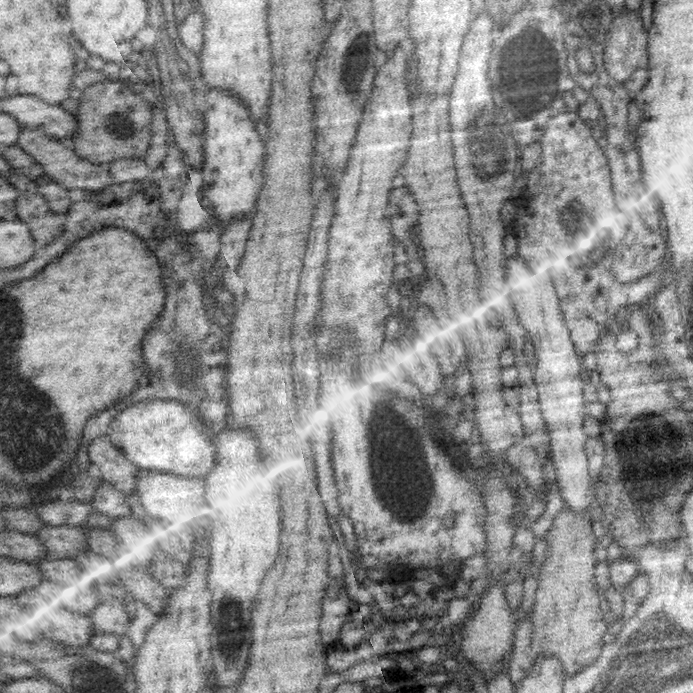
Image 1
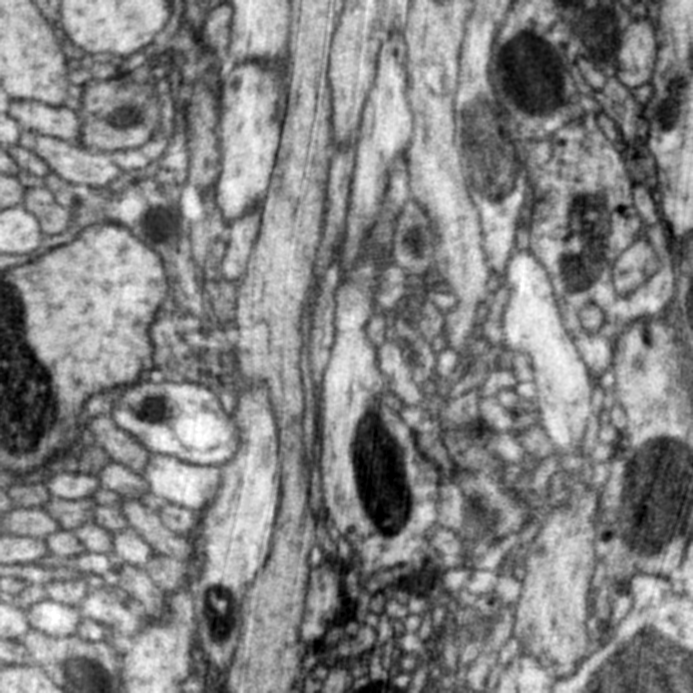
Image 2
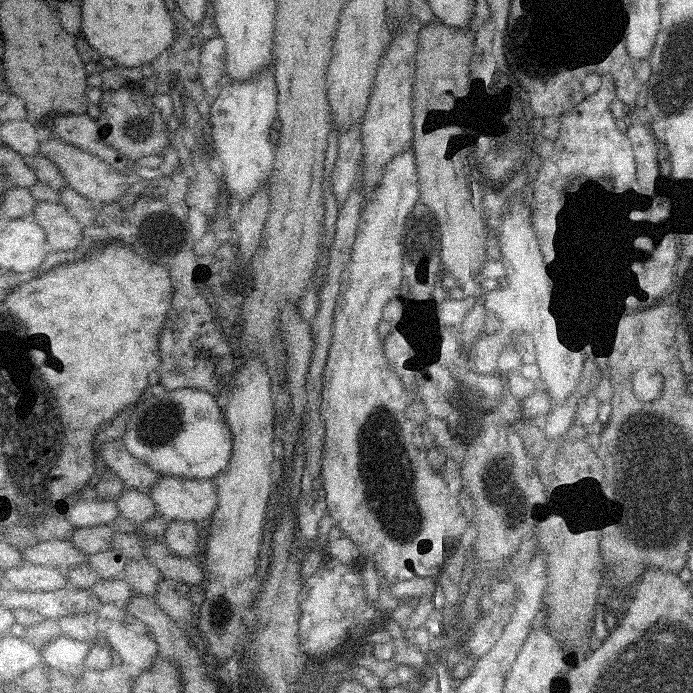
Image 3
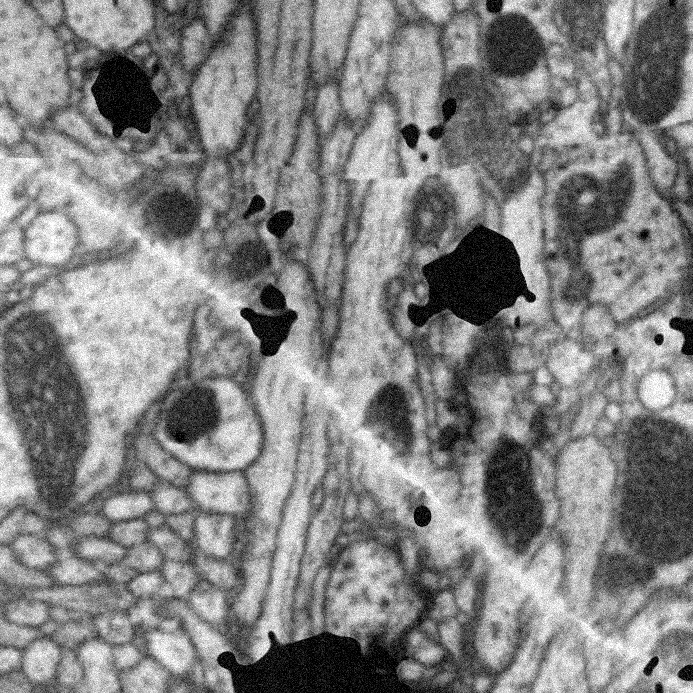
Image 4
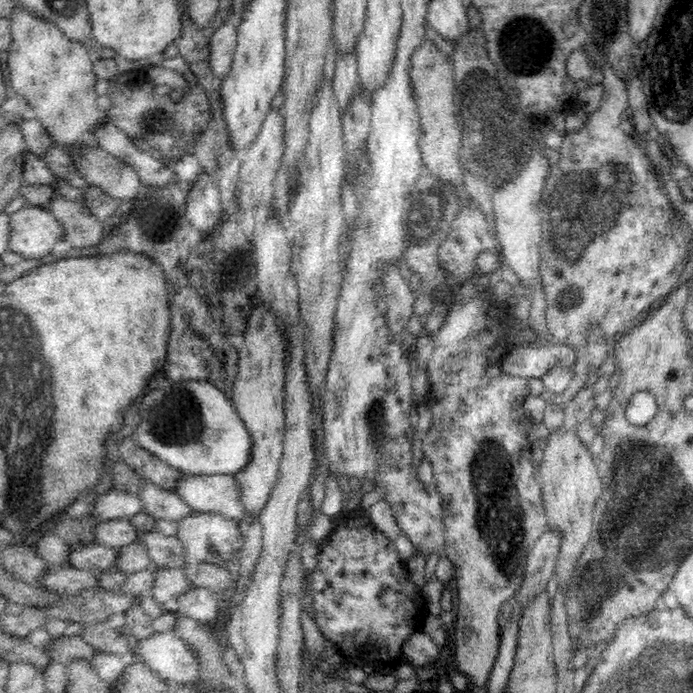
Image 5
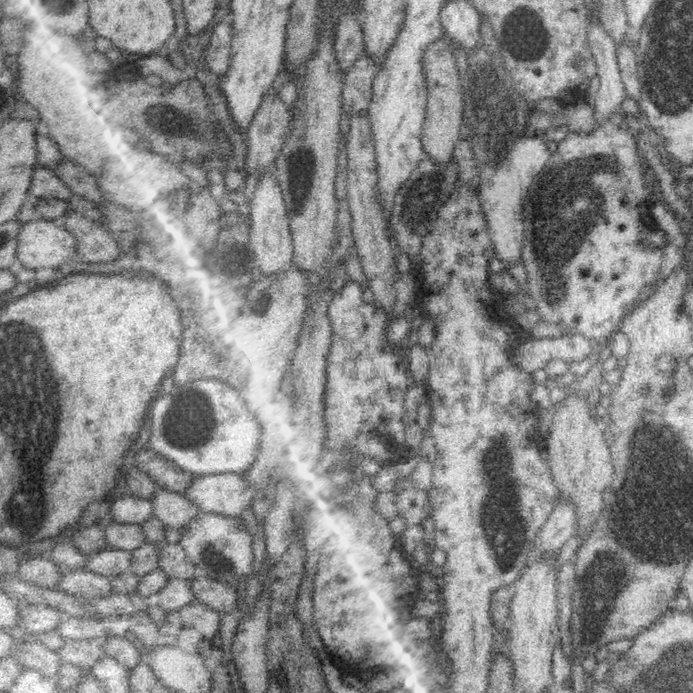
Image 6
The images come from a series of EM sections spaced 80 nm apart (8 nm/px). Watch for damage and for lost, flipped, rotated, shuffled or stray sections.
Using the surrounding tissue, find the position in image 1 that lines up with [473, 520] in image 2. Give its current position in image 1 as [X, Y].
[492, 505]

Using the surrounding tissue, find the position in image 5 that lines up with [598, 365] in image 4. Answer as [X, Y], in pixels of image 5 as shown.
[585, 378]

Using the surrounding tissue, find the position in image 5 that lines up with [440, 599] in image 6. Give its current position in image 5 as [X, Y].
[452, 615]

